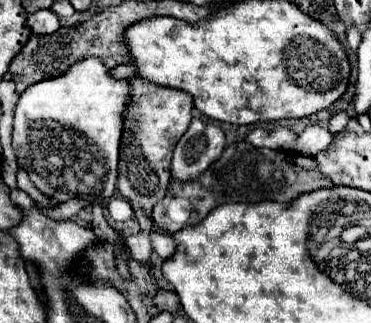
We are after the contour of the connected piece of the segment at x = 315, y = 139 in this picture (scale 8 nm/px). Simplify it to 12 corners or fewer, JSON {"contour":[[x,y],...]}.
{"contour":[[323,123],[307,125],[292,151],[313,157],[333,136]]}

